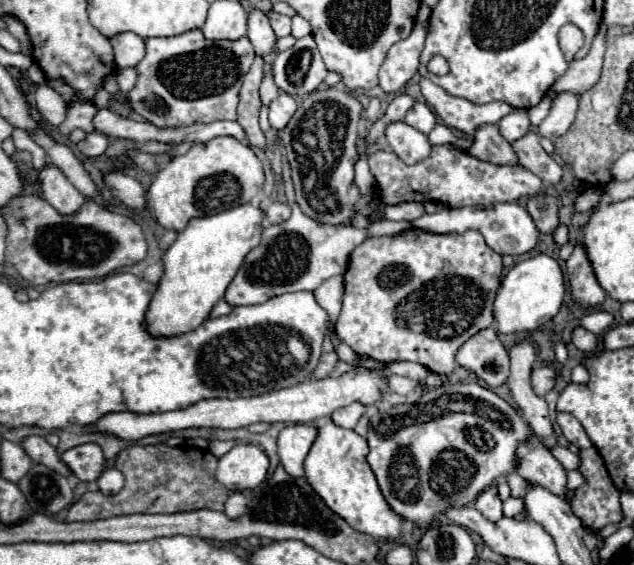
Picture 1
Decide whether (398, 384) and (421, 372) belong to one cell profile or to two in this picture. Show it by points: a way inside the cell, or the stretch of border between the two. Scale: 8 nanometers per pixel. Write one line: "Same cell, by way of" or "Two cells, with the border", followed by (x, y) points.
Two cells, with the border (390, 374), (397, 374), (398, 376), (411, 378), (412, 380), (417, 380), (421, 383)

